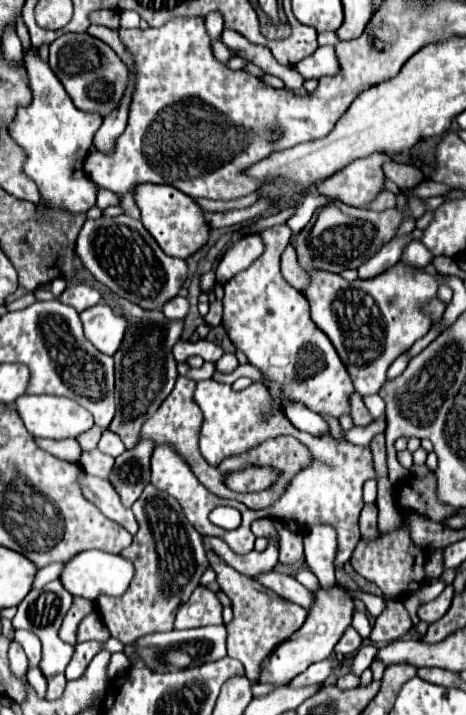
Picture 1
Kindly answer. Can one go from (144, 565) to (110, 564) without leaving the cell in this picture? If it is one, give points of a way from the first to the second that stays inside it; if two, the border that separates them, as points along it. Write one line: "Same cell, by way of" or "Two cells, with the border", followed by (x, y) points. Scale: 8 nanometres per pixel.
Two cells, with the border (95, 602), (102, 595), (122, 596), (127, 591), (127, 588), (129, 588), (129, 584), (134, 576), (134, 566), (129, 560), (119, 555)

